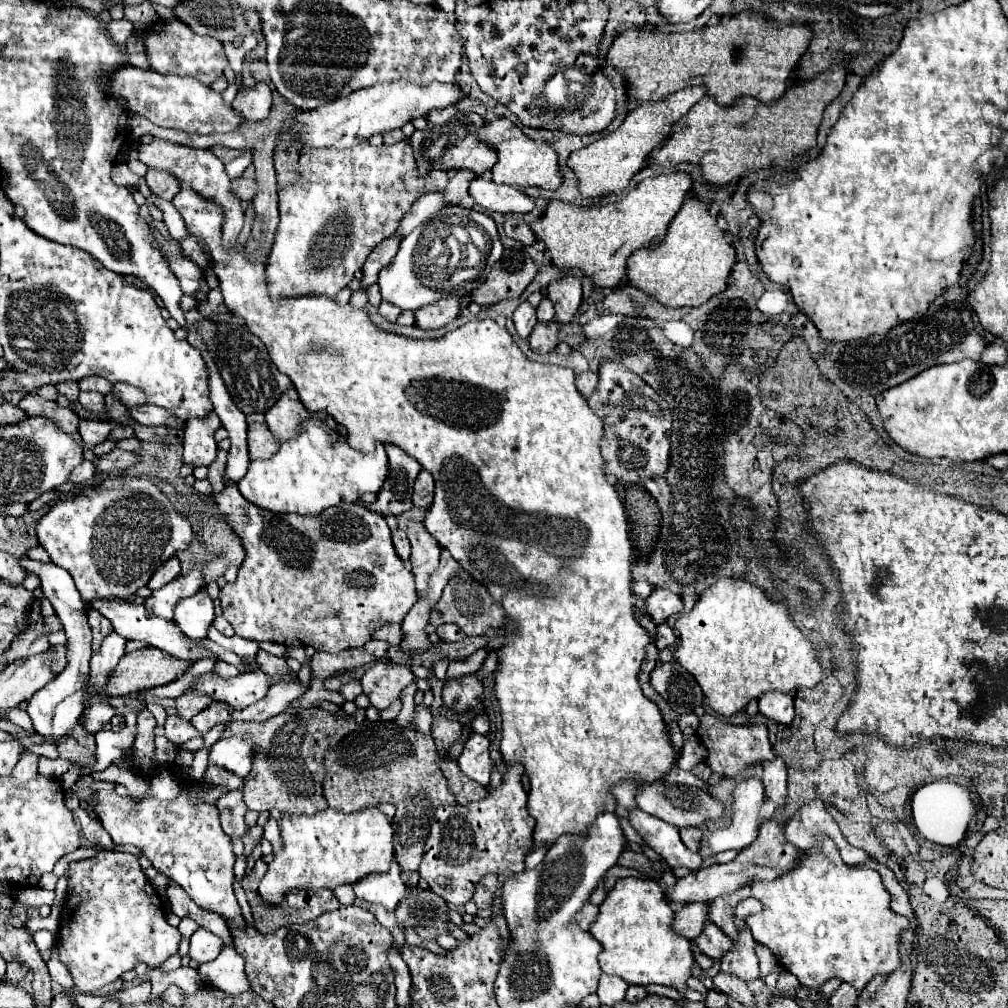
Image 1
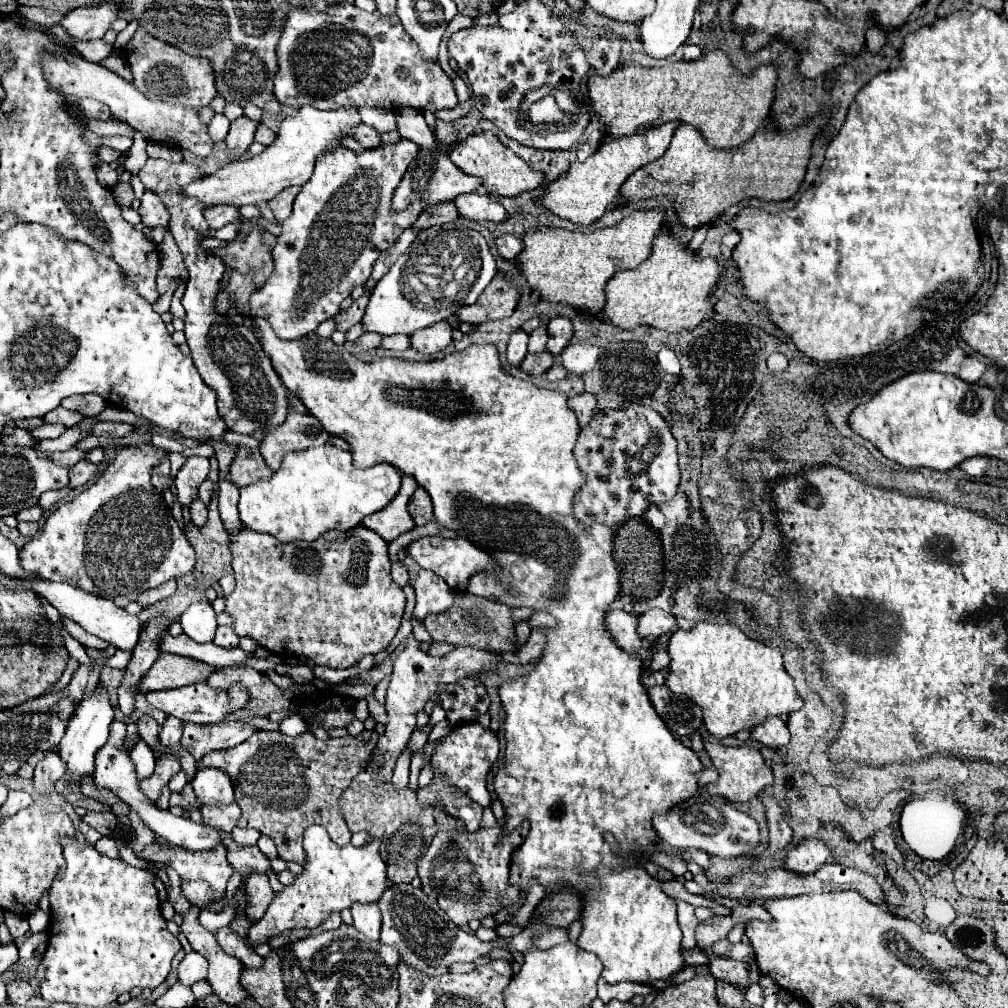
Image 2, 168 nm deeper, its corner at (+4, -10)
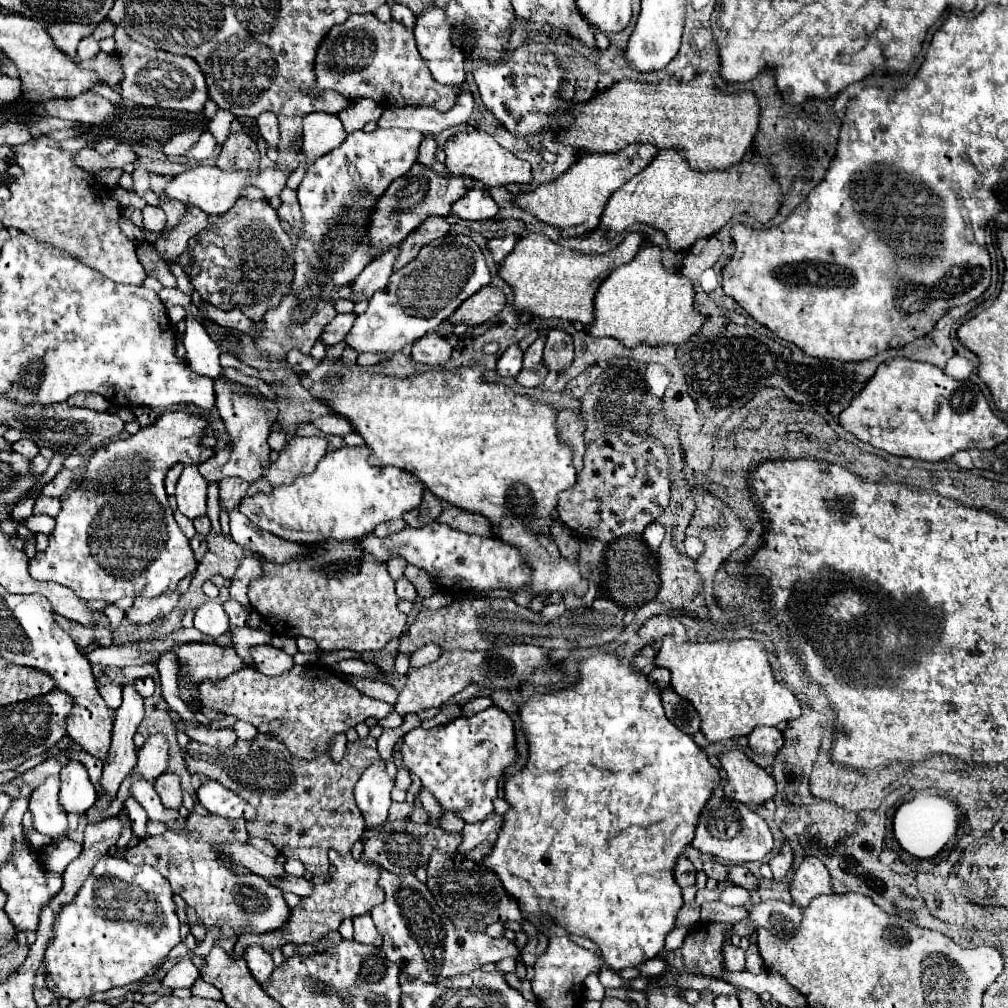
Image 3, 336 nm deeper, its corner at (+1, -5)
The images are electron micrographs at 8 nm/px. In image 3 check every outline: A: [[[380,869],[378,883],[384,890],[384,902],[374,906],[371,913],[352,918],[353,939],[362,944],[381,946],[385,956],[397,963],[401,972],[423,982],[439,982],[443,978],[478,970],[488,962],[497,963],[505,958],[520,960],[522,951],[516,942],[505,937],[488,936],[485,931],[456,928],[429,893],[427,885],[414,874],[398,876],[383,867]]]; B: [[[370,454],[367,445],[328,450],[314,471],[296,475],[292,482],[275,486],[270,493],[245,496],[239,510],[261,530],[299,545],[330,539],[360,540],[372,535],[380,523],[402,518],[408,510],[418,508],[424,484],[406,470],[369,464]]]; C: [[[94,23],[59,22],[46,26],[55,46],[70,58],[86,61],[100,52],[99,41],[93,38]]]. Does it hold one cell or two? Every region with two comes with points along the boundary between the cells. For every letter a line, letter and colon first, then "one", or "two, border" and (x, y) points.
A: two, border (371, 913), (370, 917), (381, 938), (381, 945)
B: one
C: two, border (92, 35), (85, 36), (78, 43), (76, 58)

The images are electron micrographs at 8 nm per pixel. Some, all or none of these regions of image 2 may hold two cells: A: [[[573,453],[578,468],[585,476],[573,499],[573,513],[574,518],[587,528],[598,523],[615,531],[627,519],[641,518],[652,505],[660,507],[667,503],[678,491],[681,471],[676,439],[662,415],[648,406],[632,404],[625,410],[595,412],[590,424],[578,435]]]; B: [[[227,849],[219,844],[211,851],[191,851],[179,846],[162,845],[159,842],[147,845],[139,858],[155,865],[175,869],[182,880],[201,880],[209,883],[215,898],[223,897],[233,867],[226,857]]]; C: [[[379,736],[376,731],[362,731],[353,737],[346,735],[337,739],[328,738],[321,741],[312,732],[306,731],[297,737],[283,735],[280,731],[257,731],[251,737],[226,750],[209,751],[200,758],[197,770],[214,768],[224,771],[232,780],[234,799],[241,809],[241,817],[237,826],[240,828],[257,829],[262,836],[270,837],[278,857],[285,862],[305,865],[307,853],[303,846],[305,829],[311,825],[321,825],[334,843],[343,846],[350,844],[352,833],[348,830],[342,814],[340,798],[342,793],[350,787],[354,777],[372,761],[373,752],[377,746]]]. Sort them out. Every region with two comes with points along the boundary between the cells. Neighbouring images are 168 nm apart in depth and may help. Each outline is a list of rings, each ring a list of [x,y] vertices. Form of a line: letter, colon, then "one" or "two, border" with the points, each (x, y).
A: one
B: one
C: one

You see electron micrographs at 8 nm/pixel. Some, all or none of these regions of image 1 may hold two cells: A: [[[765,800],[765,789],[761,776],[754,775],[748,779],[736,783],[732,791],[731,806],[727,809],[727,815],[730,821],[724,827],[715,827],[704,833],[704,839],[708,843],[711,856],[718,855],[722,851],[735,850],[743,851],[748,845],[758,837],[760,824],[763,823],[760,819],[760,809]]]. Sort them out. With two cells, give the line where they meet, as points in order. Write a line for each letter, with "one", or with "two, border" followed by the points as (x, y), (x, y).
A: one

